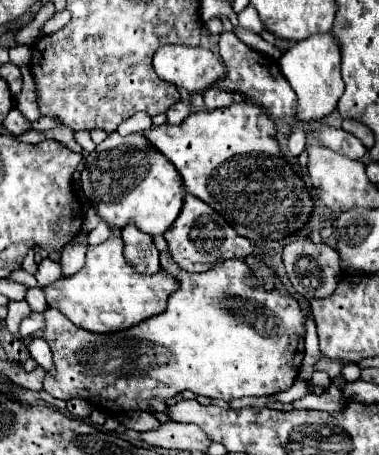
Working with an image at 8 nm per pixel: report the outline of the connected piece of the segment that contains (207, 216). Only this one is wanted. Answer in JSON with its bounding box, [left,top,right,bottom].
[164,195,258,271]

